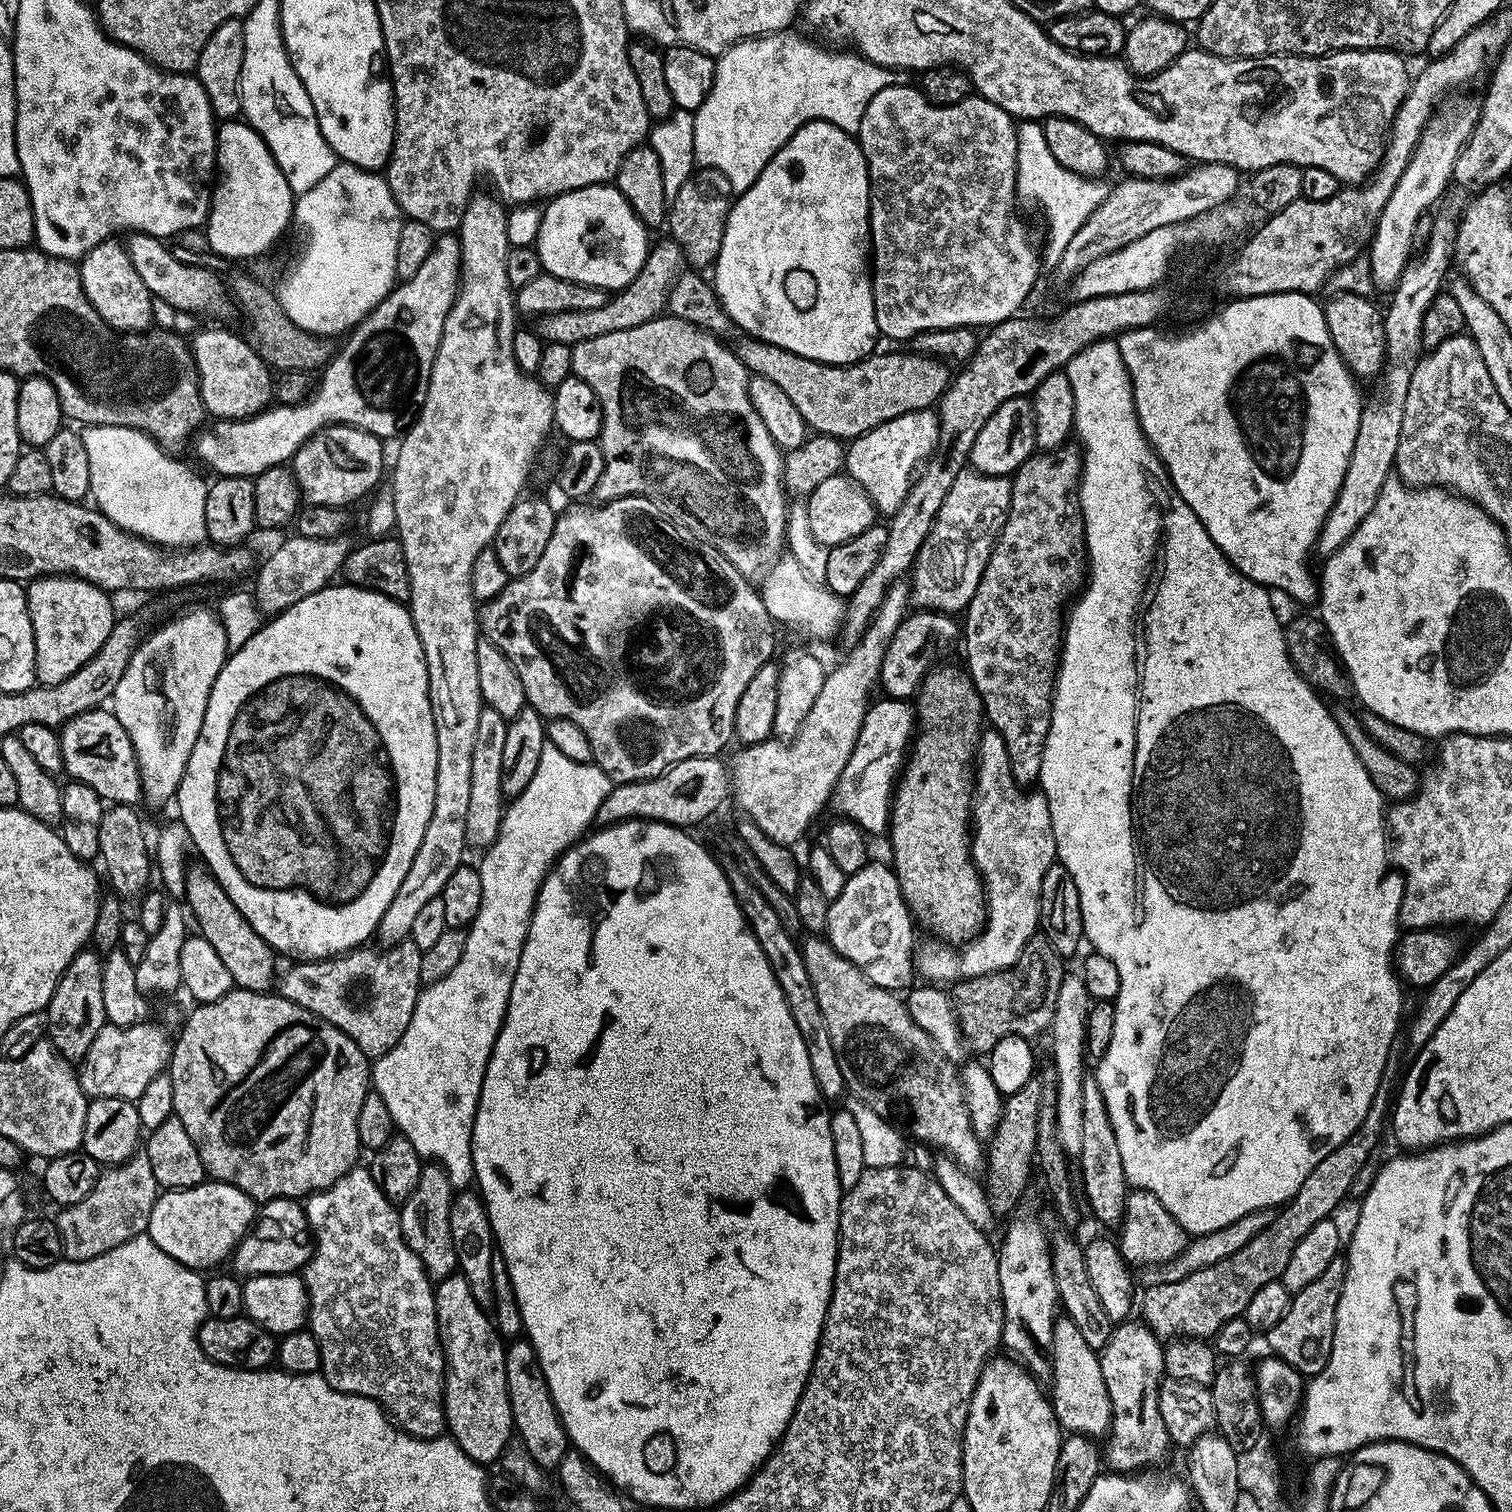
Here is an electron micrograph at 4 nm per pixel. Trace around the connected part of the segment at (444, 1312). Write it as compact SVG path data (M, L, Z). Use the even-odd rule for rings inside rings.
M459 1274L447 1276L435 1285L436 1321L440 1331L440 1345L444 1347L444 1422L451 1439L475 1464L495 1465L504 1448L514 1436L510 1414L510 1394L506 1390L506 1366L504 1365L505 1341L496 1331L489 1313L470 1294L470 1285Z

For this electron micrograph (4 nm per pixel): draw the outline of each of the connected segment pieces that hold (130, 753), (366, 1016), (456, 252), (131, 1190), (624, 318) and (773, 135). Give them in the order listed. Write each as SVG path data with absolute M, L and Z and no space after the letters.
M103 707L91 708L66 721L59 733L64 759L63 771L69 772L73 781L90 786L109 805L136 806L141 803L140 767L136 765L134 746L122 722L118 722L115 712Z
M411 938L383 949L381 956L360 956L344 954L336 959L296 962L288 973L278 980L279 995L290 1002L315 1012L326 1022L330 1022L338 1030L342 1030L369 1058L379 1058L400 1041L406 1034L406 1026L410 1026L410 1018L416 1009L416 1003L422 991L420 975L422 974L421 949Z
M440 234L433 239L432 249L426 258L426 262L422 262L422 266L418 266L418 274L414 274L414 278L397 283L392 291L373 308L355 328L347 333L346 339L350 341L350 346L360 346L360 340L364 340L364 336L370 336L370 332L378 332L380 328L394 328L400 326L402 320L412 320L412 318L424 318L424 316L436 316L442 314L444 308L452 308L452 303L456 300L456 290L460 284L460 238L456 234Z
M143 1150L121 1164L113 1164L101 1171L98 1182L82 1202L61 1207L54 1219L64 1243L65 1260L89 1260L106 1254L116 1246L122 1246L130 1238L145 1235L150 1214L158 1195L154 1170L150 1170L150 1158Z
M664 238L651 245L648 257L642 266L644 276L638 273L627 288L617 291L608 298L604 305L593 309L577 308L576 311L546 312L534 325L541 341L547 343L564 343L568 345L586 342L590 338L598 338L602 334L610 334L614 330L630 330L634 326L642 326L655 320L660 313L660 300L664 300L664 284L668 284L668 276L672 276L672 268L676 268L676 260L681 255L679 246L671 238Z
M769 34L741 40L720 53L710 94L691 117L695 163L701 169L713 168L721 172L733 193L739 194L754 186L772 155L802 125L811 120L828 120L843 132L859 133L862 115L874 94L907 83L907 75L903 71L880 67L858 54L843 56L840 52L827 52L800 36L788 35Z

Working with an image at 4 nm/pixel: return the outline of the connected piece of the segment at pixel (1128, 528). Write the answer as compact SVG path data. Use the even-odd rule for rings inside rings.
M1102 340L1094 344L1089 343L1085 348L1068 360L1064 367L1069 382L1073 388L1073 402L1076 404L1074 432L1079 443L1084 449L1083 475L1079 480L1078 505L1081 516L1084 519L1085 540L1087 545L1087 559L1090 561L1090 579L1083 589L1082 595L1075 601L1076 609L1072 617L1067 617L1066 627L1062 637L1062 655L1060 666L1056 673L1056 690L1052 698L1052 725L1048 731L1048 737L1044 743L1042 754L1042 766L1040 767L1039 791L1048 799L1050 810L1050 822L1056 839L1056 855L1059 863L1070 870L1074 883L1078 886L1080 905L1082 906L1082 922L1084 923L1085 941L1097 953L1112 960L1118 968L1118 977L1121 979L1121 988L1114 1001L1116 1013L1112 1016L1112 1037L1108 1040L1108 1049L1100 1060L1100 1065L1094 1069L1094 1075L1101 1088L1102 1098L1105 1099L1106 1110L1109 1112L1110 1122L1113 1124L1114 1135L1118 1140L1118 1151L1122 1158L1122 1168L1125 1178L1133 1189L1143 1190L1154 1194L1158 1202L1162 1202L1169 1214L1184 1227L1185 1232L1196 1236L1206 1235L1208 1232L1221 1230L1237 1222L1243 1215L1251 1211L1260 1211L1263 1208L1276 1208L1289 1201L1306 1182L1306 1174L1326 1158L1338 1146L1342 1146L1362 1126L1370 1106L1374 1102L1374 1094L1382 1086L1380 1080L1384 1076L1384 1067L1388 1064L1388 1047L1396 1036L1396 1027L1401 1027L1400 1022L1400 988L1401 981L1390 963L1390 953L1398 943L1398 917L1400 915L1400 903L1404 900L1403 875L1388 876L1388 864L1390 868L1390 852L1374 852L1374 840L1386 838L1386 832L1370 832L1368 824L1362 816L1368 814L1386 814L1386 800L1377 790L1372 781L1371 774L1362 766L1362 762L1354 754L1350 742L1338 730L1334 722L1329 705L1314 691L1311 684L1303 679L1292 660L1288 657L1288 647L1284 641L1284 628L1282 620L1276 617L1276 608L1272 605L1269 589L1262 584L1255 584L1253 580L1242 575L1233 568L1232 563L1222 554L1222 550L1212 541L1212 536L1206 534L1206 526L1186 506L1186 502L1177 494L1175 488L1165 483L1166 473L1159 456L1153 450L1151 444L1144 437L1144 431L1140 429L1140 422L1136 419L1136 410L1132 402L1132 380L1129 378L1128 368L1125 366L1123 351L1119 343L1110 340Z

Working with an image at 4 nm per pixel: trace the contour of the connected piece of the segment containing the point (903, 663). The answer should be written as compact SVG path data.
M916 610L905 615L904 621L894 630L894 638L890 638L890 646L886 646L886 654L882 658L882 670L880 671L879 687L884 687L883 695L894 700L908 700L915 697L920 691L924 677L933 671L937 663L936 656L940 656L952 644L952 639L957 639L958 624L951 615L944 615L942 612Z

